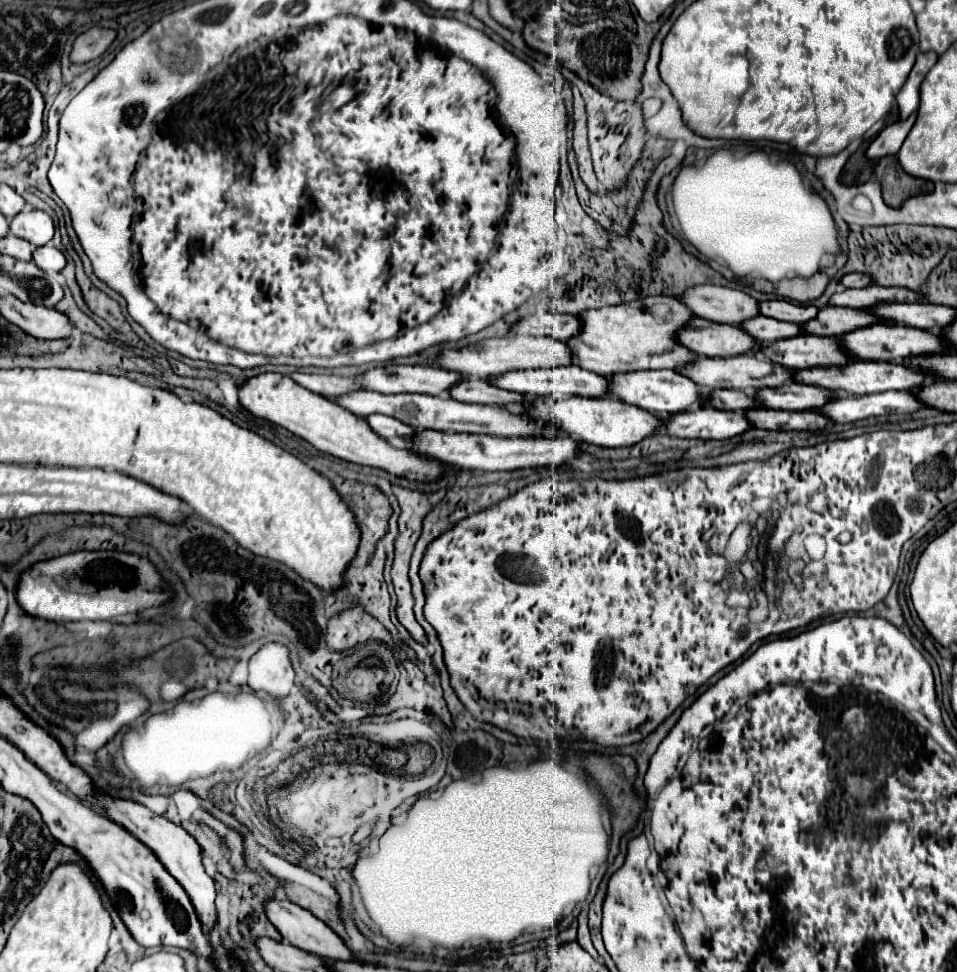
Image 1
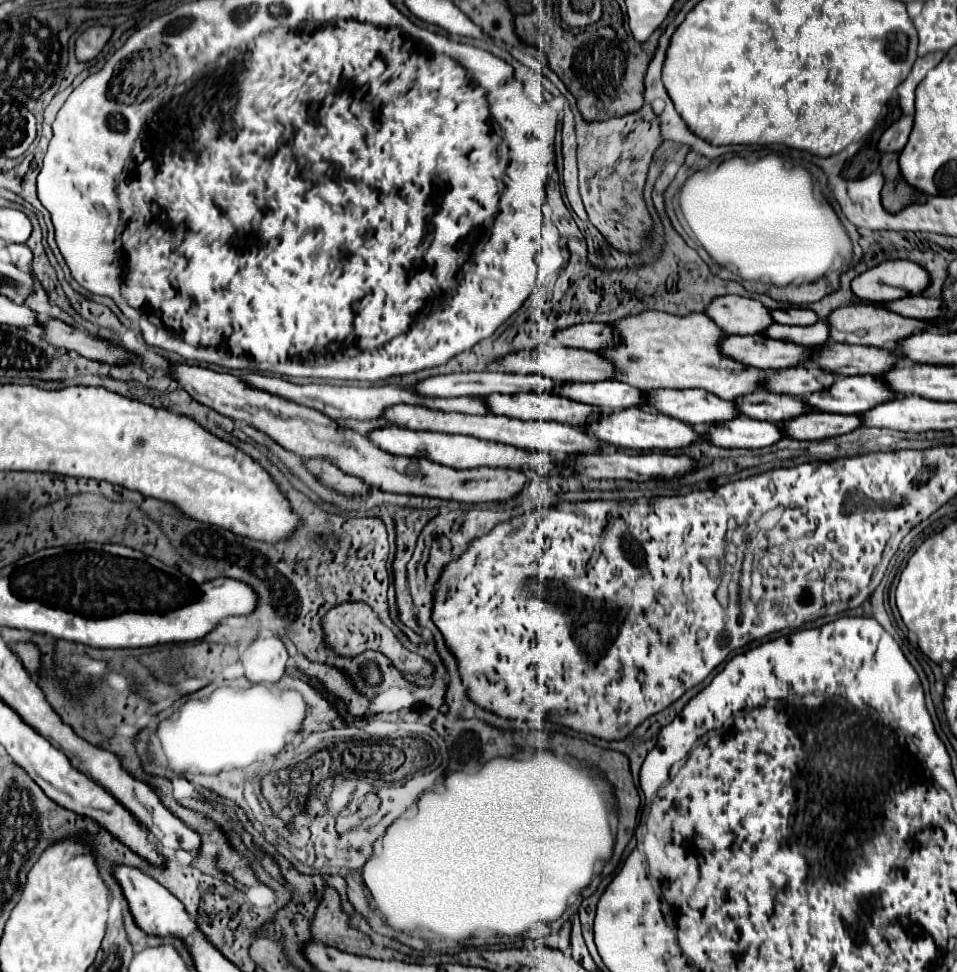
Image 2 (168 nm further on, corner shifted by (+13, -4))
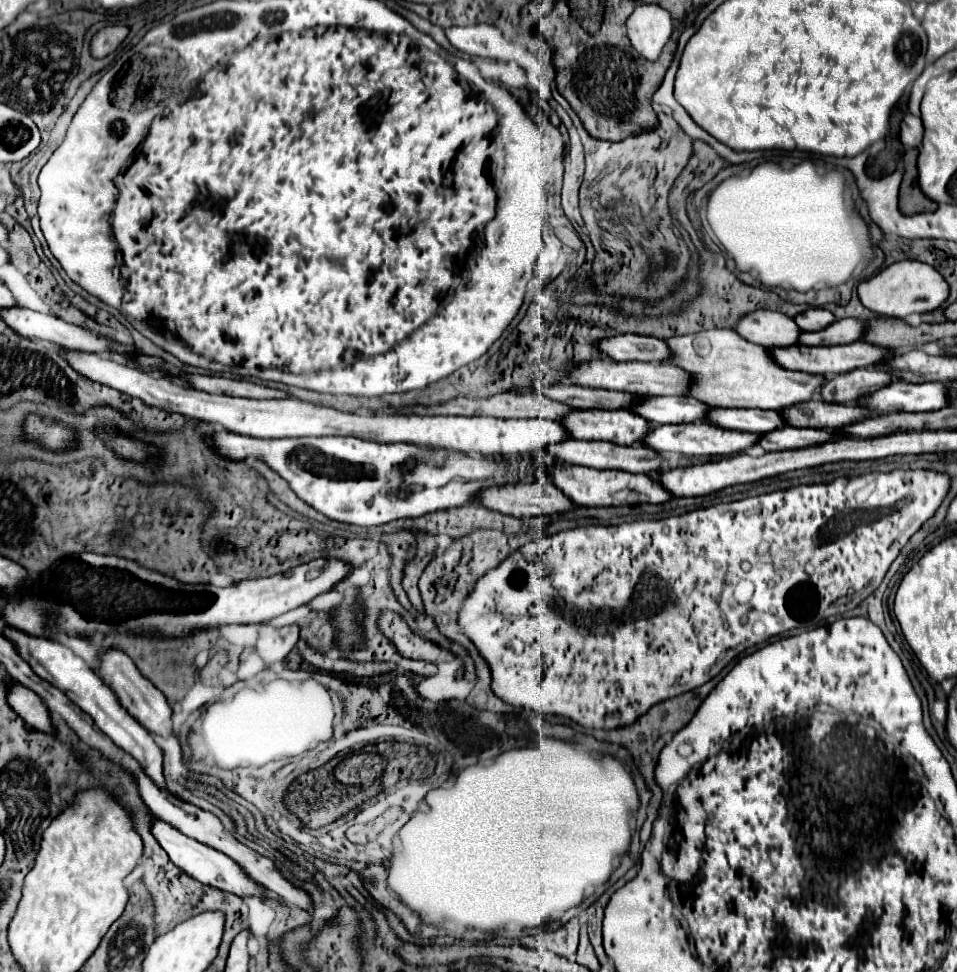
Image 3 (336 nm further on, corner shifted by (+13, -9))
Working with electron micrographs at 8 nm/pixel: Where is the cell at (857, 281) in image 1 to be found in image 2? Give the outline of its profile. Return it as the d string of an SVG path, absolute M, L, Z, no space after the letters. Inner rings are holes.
M890 260L852 280L854 296L868 302L890 302L920 294L928 286L928 272L910 260Z

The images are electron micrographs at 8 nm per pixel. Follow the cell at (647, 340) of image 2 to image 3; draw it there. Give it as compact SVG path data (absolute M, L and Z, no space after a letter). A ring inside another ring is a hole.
M710 329L694 335L674 337L666 343L674 353L672 363L694 377L688 397L700 399L710 407L784 411L796 403L818 397L822 385L826 383L824 375L812 375L806 371L780 367L772 359L770 349L750 343L730 329Z

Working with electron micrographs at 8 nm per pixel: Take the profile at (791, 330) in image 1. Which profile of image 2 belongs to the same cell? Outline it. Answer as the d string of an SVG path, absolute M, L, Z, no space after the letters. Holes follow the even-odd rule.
M818 320L812 326L782 326L772 324L764 330L764 336L776 338L782 342L796 342L800 346L822 346L828 342L828 324Z

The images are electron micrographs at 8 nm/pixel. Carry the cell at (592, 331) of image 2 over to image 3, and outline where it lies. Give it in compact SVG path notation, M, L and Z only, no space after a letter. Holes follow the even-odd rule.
M616 335L612 339L604 339L598 343L600 351L604 351L614 361L670 361L672 351L666 341L644 335Z

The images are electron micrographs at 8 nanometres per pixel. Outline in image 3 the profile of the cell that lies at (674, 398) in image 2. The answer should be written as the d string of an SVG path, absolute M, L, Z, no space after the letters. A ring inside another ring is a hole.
M714 407L708 413L708 421L716 423L720 427L728 427L728 429L756 431L760 435L784 427L784 417L782 417L780 411L764 411L764 409L724 409L724 407Z

